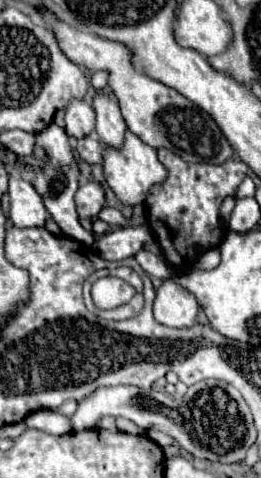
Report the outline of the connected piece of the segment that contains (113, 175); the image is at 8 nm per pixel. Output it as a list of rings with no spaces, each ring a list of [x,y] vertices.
[[[129,129],[125,131],[125,141],[123,141],[123,145],[119,149],[109,147],[109,145],[103,149],[103,163],[101,163],[101,167],[103,167],[103,175],[105,175],[107,183],[109,183],[109,187],[113,189],[117,199],[123,205],[127,205],[127,207],[135,207],[135,205],[143,203],[149,187],[155,185],[155,183],[163,183],[165,175],[167,175],[167,169],[157,159],[155,149],[149,147],[147,143],[143,143]]]

